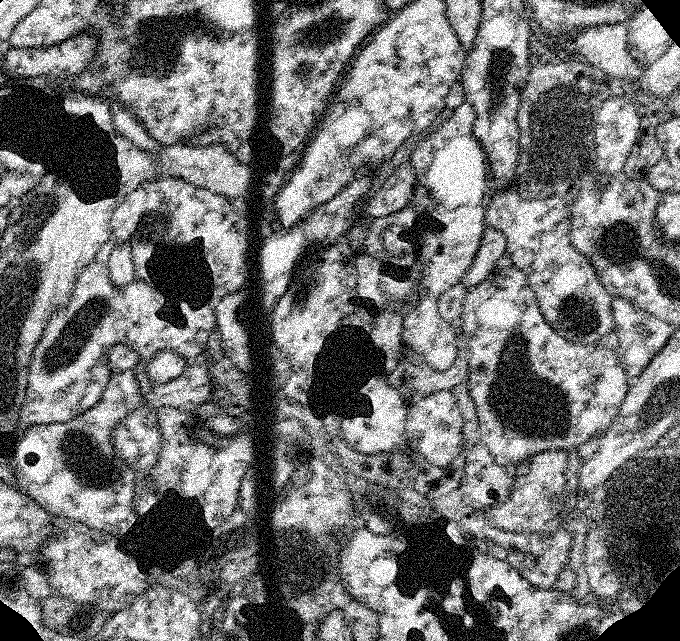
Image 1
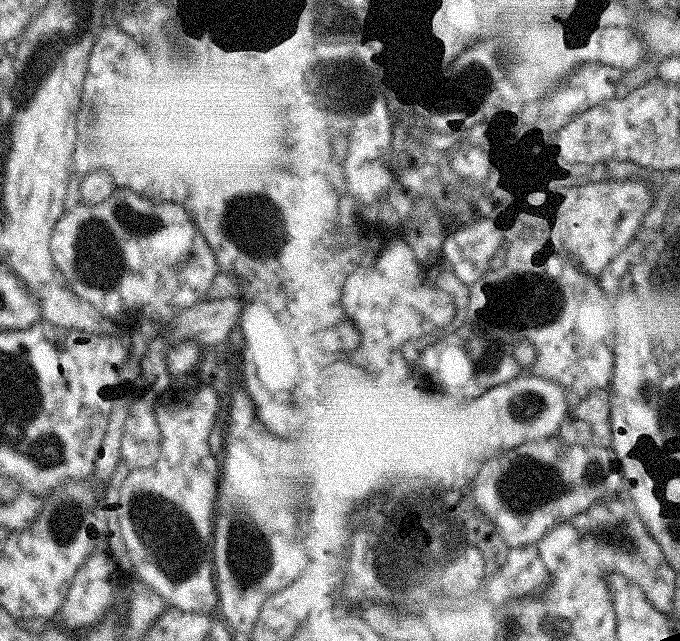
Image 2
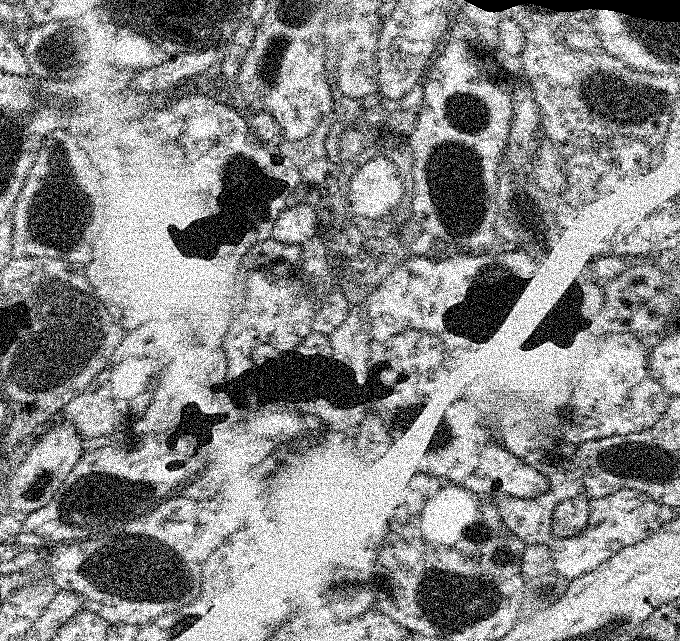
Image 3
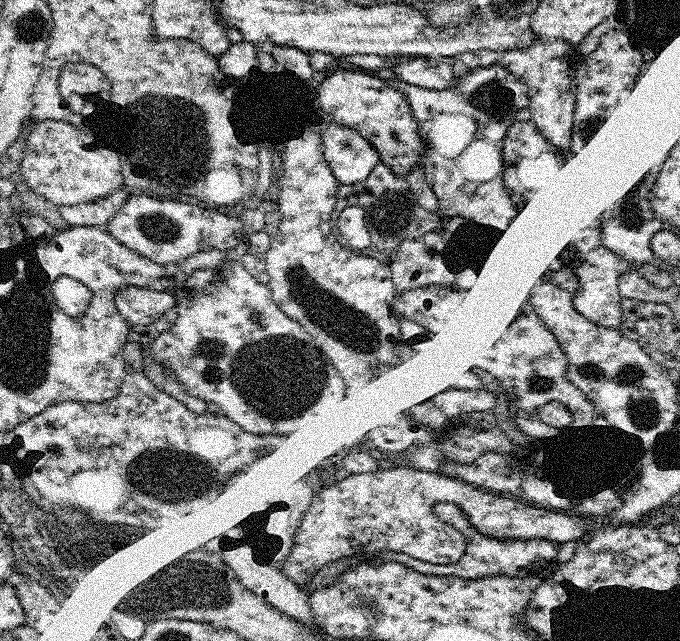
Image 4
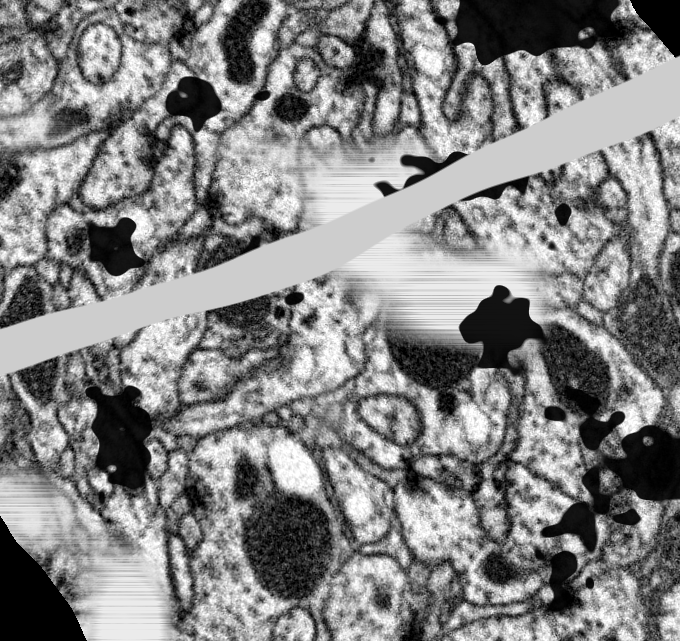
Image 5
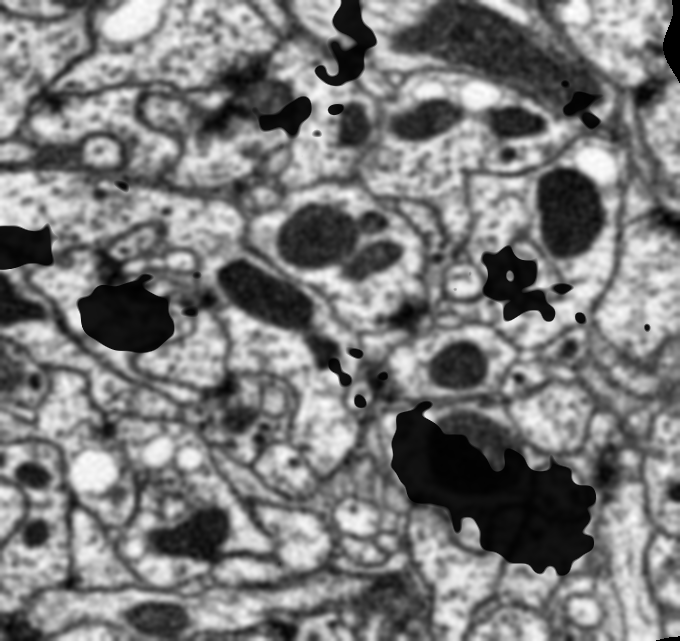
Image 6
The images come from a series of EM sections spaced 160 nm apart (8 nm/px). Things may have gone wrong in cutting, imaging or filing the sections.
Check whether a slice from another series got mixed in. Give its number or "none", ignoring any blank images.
none

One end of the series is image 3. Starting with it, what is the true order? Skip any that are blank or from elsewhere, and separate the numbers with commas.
3, 2, 1, 6, 4, 5

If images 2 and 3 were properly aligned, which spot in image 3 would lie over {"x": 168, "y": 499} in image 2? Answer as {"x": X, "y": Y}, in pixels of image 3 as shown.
{"x": 171, "y": 553}

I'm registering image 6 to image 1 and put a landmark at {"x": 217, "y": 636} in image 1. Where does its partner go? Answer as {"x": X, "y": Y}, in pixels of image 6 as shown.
{"x": 619, "y": 414}

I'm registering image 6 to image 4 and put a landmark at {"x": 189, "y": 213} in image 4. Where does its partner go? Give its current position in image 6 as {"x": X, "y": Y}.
{"x": 438, "y": 386}

